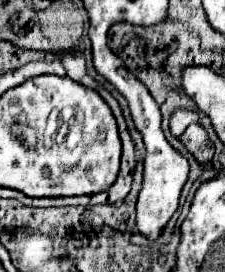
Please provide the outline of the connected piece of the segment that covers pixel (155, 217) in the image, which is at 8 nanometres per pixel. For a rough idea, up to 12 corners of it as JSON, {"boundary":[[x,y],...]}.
{"boundary":[[114,56],[120,94],[146,144],[140,234],[156,240],[190,166],[168,144],[160,108]]}

